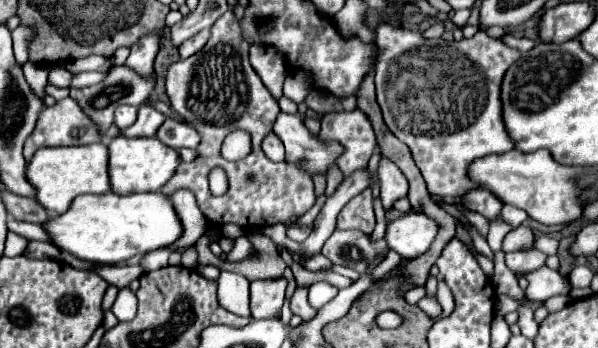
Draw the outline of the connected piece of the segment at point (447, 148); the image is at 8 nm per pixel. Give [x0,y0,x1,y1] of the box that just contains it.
[376,24,520,198]

